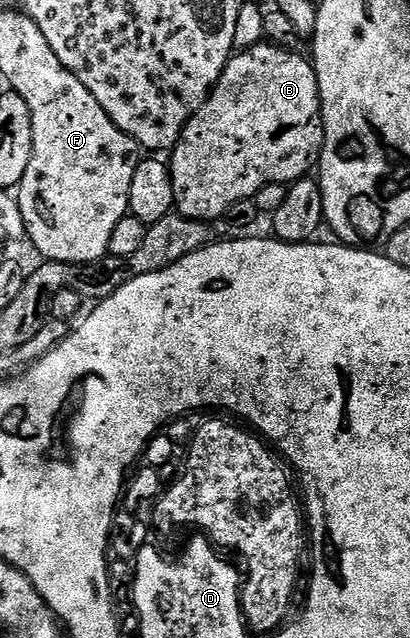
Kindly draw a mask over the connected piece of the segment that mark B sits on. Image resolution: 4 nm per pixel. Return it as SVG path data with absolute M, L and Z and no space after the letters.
M262 43L230 57L211 95L185 124L181 140L171 150L176 212L213 223L216 217L224 218L235 203L253 199L264 185L297 182L310 172L312 165L314 168L325 143L321 92L312 60L297 53L292 48Z

